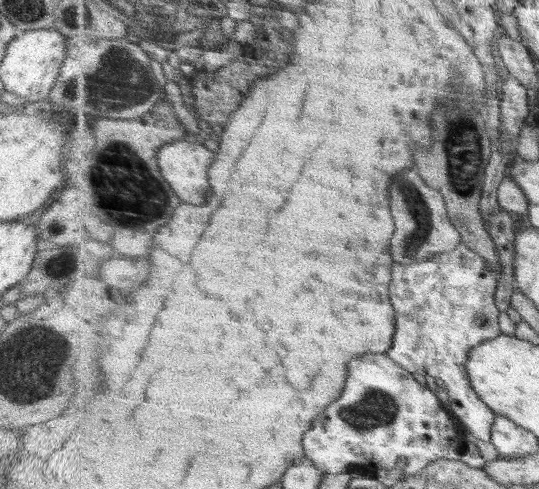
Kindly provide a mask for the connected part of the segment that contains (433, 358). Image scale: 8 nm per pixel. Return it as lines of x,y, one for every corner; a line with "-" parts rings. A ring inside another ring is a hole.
464,240
453,251
436,255
432,260
423,263
405,265
395,262
393,276
394,288
390,292
392,292
392,300
396,307
398,331
394,347
387,354
397,364
414,374
429,374
435,378
441,378
447,387
446,400
453,409
454,417
476,438
490,442
493,439
493,428
498,414
476,391
467,367
470,353
482,344
503,336
502,328
500,328
502,310
497,303
497,292
500,286
498,276
494,275
490,269
488,259
480,255
478,251
474,251

